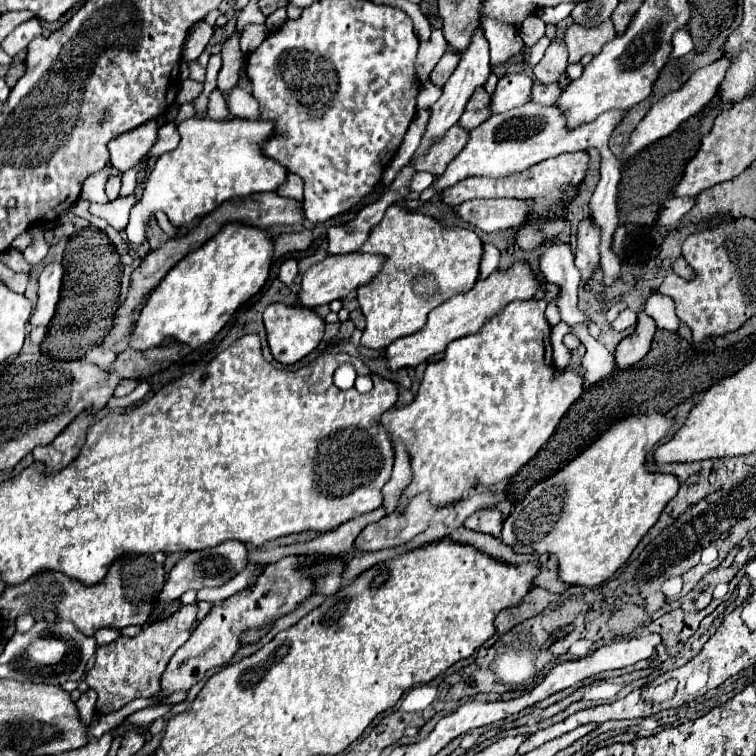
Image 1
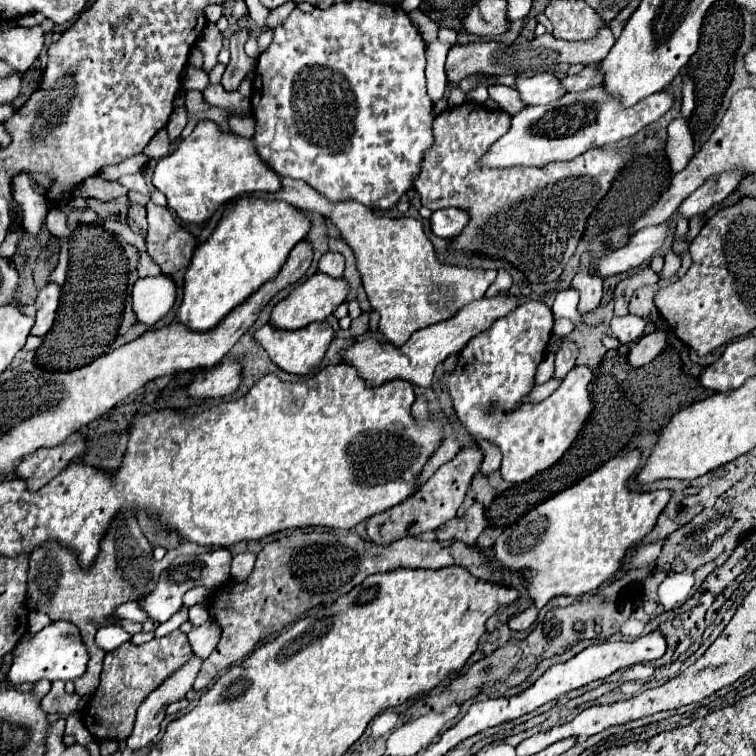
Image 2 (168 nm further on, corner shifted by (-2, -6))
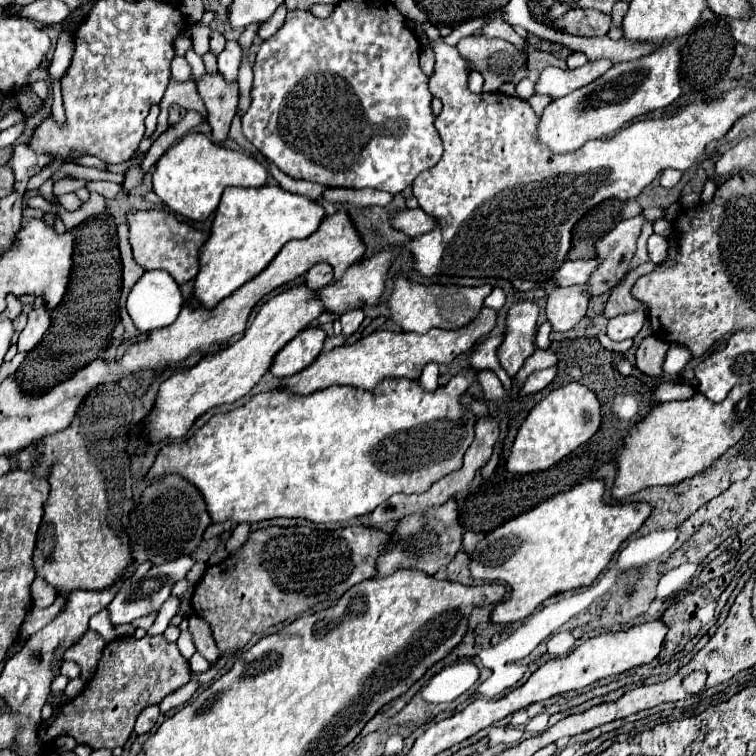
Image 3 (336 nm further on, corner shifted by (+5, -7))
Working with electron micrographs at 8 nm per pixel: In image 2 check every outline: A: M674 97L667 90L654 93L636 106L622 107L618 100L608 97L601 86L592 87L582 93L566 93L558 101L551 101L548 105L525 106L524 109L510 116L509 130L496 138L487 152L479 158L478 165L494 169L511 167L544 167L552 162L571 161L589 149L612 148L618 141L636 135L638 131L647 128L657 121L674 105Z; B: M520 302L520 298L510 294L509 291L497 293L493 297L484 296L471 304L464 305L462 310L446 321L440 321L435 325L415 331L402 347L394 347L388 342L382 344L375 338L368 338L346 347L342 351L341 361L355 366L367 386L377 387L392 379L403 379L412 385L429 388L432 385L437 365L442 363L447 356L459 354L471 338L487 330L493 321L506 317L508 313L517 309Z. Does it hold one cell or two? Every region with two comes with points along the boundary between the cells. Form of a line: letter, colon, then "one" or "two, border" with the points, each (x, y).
A: one
B: one

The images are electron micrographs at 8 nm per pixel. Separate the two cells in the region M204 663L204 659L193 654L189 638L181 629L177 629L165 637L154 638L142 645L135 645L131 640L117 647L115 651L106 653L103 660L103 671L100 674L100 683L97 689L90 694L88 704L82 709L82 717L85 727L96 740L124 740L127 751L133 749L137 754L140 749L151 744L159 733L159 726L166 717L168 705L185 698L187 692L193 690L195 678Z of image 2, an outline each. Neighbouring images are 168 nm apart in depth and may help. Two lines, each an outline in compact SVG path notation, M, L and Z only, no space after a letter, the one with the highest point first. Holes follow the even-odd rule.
M177 629L165 637L154 638L142 645L135 645L131 640L106 653L103 671L97 689L90 694L88 704L82 709L85 727L96 740L126 740L131 734L137 710L154 689L163 684L174 671L186 665L193 651L187 634Z
M193 654L186 665L179 667L146 697L137 710L131 734L125 740L127 751L133 749L134 754L137 754L140 749L152 743L166 717L165 709L174 701L185 698L187 692L194 689L195 678L203 663L204 659Z

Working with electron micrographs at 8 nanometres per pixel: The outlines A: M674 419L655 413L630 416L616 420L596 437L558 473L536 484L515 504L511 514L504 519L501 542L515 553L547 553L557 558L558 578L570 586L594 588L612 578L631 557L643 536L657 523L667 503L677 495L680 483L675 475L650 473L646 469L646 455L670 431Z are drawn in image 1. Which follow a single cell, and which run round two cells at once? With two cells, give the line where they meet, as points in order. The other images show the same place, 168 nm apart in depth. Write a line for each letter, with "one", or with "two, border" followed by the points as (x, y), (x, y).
A: one

